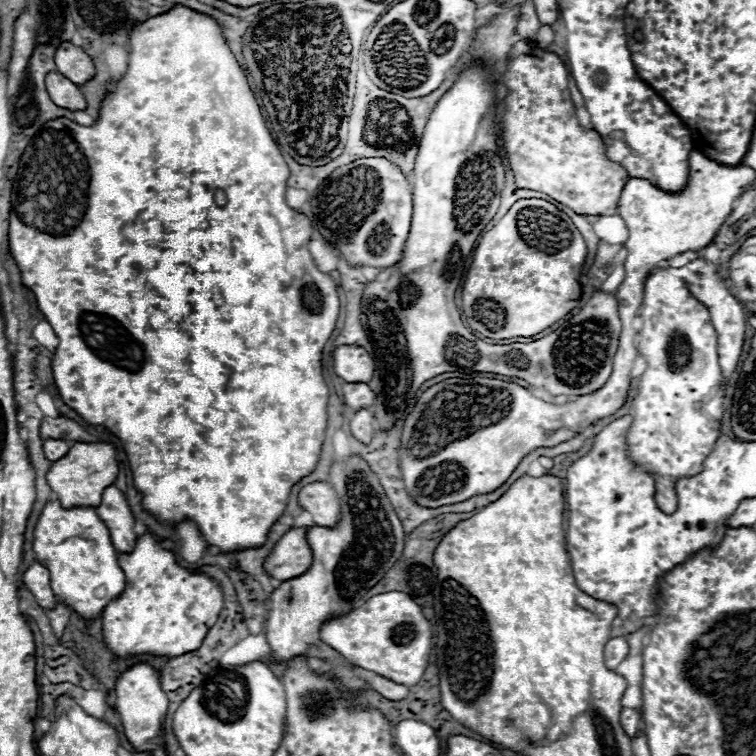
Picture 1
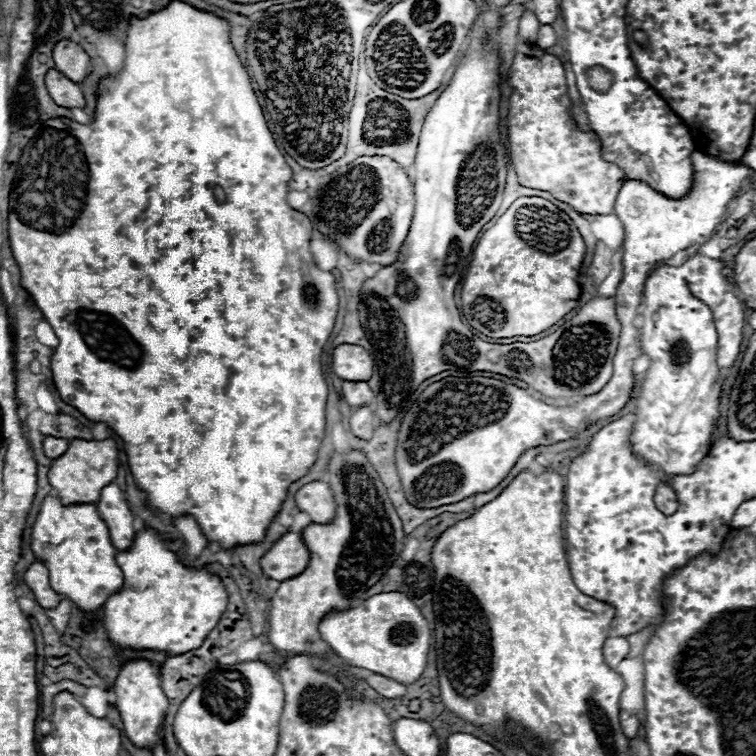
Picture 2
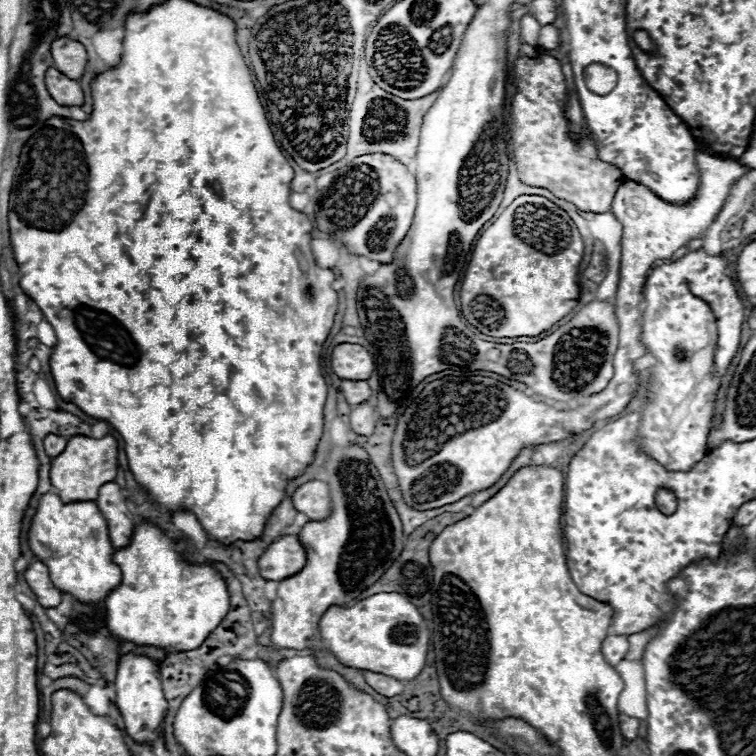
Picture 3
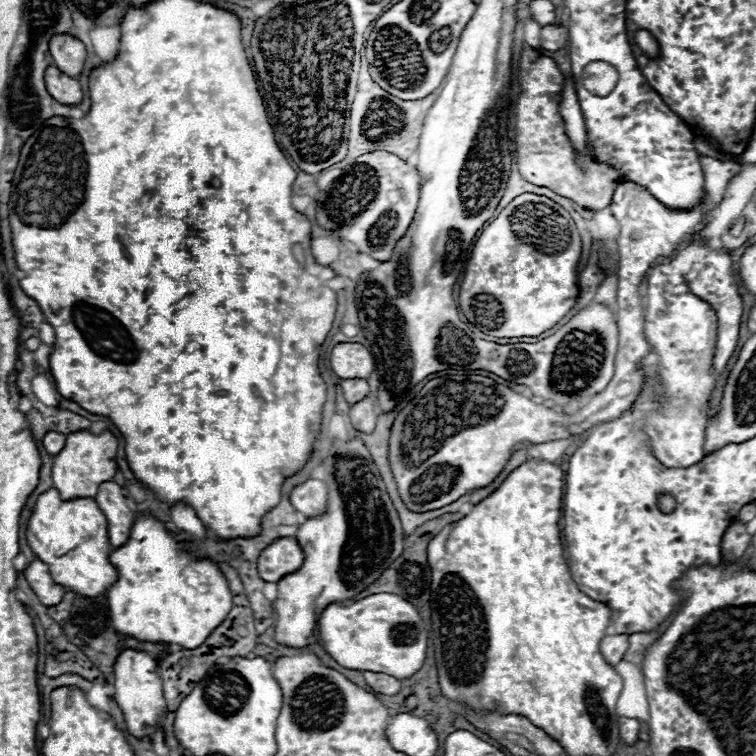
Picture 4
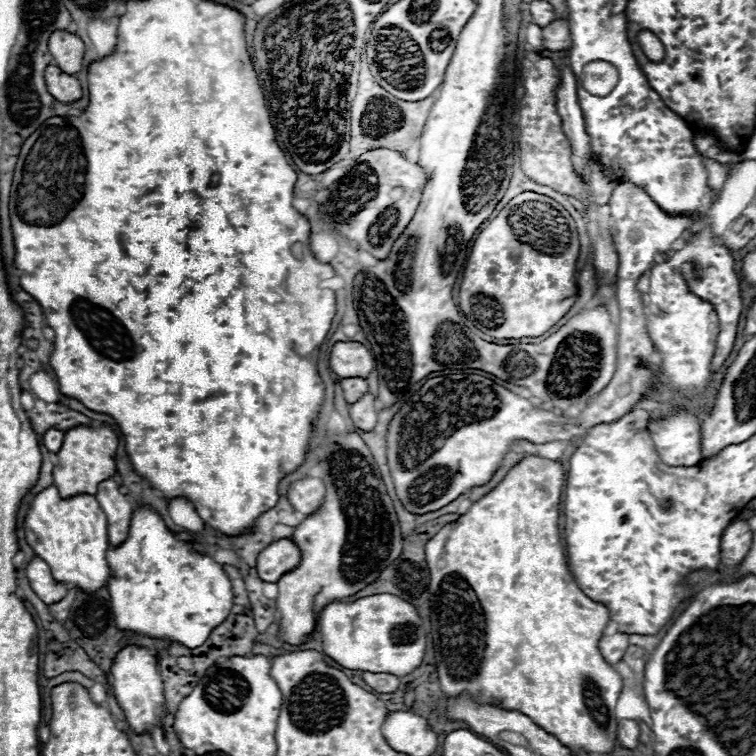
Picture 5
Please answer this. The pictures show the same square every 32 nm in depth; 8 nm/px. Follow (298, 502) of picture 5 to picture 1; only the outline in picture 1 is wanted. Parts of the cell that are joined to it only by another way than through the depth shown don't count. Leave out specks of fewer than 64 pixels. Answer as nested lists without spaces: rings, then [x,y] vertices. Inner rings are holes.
[[[312,482],[304,486],[298,494],[298,502],[304,510],[312,514],[316,526],[332,528],[342,518],[338,494],[328,482]]]

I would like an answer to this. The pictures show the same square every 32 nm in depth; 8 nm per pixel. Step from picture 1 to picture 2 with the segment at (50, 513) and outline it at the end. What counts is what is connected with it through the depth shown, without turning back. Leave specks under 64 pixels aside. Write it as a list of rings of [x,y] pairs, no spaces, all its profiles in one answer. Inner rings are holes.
[[[54,496],[44,498],[32,528],[32,552],[50,570],[54,592],[68,598],[82,612],[96,612],[124,586],[124,574],[116,564],[118,550],[112,546],[108,526],[94,504],[62,506]]]

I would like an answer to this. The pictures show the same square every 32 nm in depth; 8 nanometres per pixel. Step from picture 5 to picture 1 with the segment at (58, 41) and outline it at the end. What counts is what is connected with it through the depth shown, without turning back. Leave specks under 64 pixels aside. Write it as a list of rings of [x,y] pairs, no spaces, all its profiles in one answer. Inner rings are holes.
[[[60,44],[54,60],[56,60],[58,72],[66,76],[70,82],[74,82],[76,86],[84,86],[96,74],[96,68],[90,56],[84,50],[76,48],[74,44]]]

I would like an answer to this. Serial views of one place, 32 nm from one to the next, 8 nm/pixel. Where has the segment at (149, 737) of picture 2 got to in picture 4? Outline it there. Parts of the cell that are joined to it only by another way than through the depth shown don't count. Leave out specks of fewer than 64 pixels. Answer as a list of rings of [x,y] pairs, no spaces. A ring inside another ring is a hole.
[[[126,650],[118,656],[114,666],[114,700],[124,714],[126,730],[136,738],[152,738],[158,720],[166,712],[166,700],[162,694],[162,680],[158,676],[158,662],[146,652]]]

